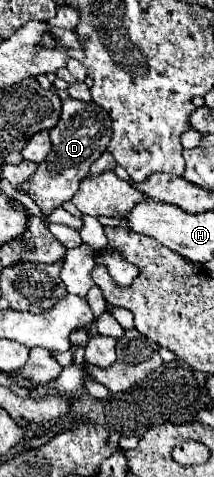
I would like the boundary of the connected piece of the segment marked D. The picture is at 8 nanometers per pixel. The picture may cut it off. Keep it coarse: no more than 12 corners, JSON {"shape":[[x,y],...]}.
{"shape":[[62,101],[52,149],[22,185],[48,217],[112,139],[94,101]]}

